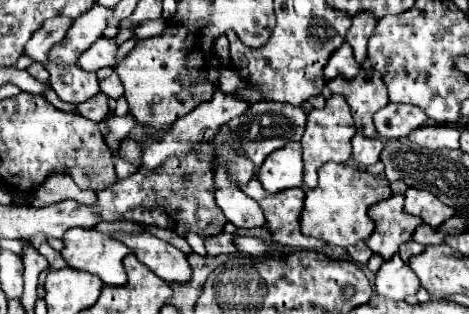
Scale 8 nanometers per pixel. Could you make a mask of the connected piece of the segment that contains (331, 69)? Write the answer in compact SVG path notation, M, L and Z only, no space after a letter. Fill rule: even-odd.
M344 42L342 48L338 48L338 52L334 52L334 56L330 56L326 70L324 70L324 80L332 80L334 76L356 76L360 72L360 64L356 64L350 46Z

